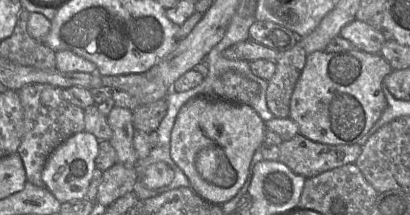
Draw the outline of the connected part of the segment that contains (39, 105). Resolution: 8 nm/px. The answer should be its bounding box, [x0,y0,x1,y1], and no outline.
[17,84,85,187]

